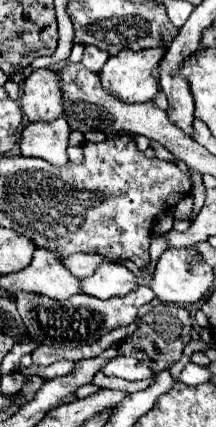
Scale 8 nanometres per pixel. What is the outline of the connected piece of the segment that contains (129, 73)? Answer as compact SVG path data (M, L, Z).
M146 48L146 50L138 50L138 52L124 50L118 56L110 56L100 72L102 88L124 102L148 102L148 100L152 100L154 94L158 92L156 80L152 76L152 68L162 60L162 56L164 56L162 48Z

